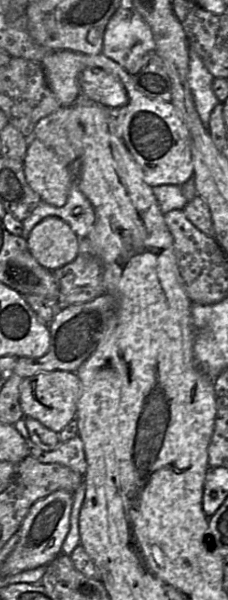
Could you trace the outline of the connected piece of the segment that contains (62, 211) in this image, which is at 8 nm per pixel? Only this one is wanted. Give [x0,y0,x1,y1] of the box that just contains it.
[22,157,96,238]

